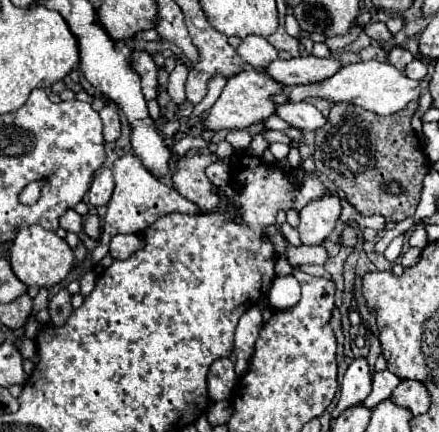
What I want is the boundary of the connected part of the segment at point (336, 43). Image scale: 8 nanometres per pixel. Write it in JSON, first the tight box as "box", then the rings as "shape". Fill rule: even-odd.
{"box":[325,27,359,51],"shape":[[[353,27],[351,31],[349,31],[349,35],[343,36],[335,36],[335,37],[328,37],[325,39],[325,45],[331,49],[331,51],[337,51],[337,49],[343,49],[345,45],[349,45],[349,43],[353,43],[355,39],[357,39],[357,35],[359,35],[359,27]]]}

